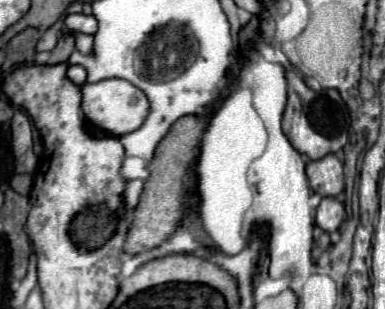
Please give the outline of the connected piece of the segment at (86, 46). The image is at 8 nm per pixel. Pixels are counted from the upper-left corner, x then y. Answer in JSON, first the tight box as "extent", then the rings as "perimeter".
{"extent":[65,30,93,54],"perimeter":[[[65,30],[65,32],[75,38],[75,48],[79,52],[89,54],[93,50],[93,36],[87,36],[87,34],[81,34],[81,32],[71,32],[71,30]]]}

